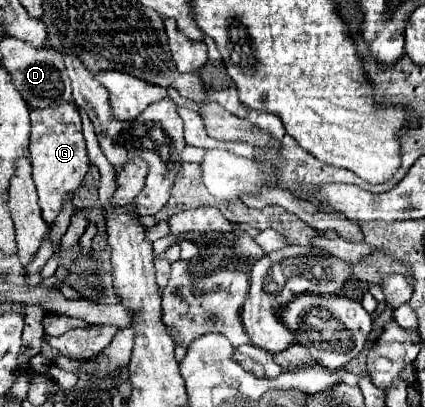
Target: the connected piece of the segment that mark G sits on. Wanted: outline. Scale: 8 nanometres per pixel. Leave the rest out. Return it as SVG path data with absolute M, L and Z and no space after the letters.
M61 104L55 108L31 110L31 164L33 182L39 196L43 220L51 226L61 214L61 208L77 192L83 176L89 170L85 138L81 132L81 118L75 104Z

